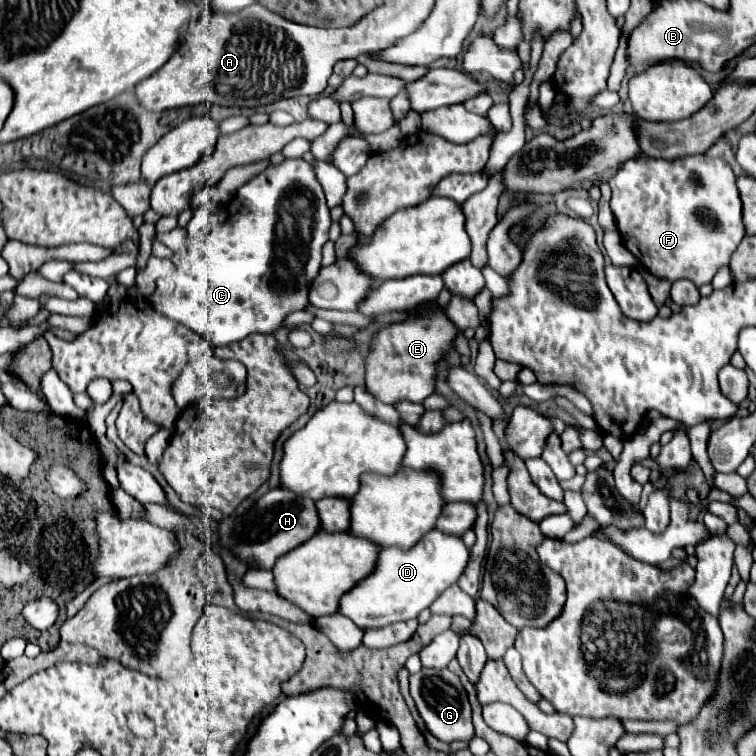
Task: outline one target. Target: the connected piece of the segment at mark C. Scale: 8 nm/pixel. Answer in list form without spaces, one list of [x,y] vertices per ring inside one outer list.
[[[296,158],[268,166],[246,182],[230,200],[228,220],[218,232],[208,234],[198,248],[194,248],[194,242],[192,246],[186,244],[172,272],[176,288],[170,298],[158,298],[156,308],[168,318],[198,332],[214,346],[238,342],[254,332],[270,334],[280,328],[286,314],[308,306],[308,286],[320,270],[320,250],[328,242],[330,224],[330,208],[326,206],[322,186],[310,162]]]

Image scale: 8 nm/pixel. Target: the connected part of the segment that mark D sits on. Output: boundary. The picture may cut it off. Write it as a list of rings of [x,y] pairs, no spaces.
[[[430,530],[414,548],[400,550],[400,548],[382,548],[380,556],[376,560],[374,570],[366,576],[366,580],[358,582],[358,586],[352,586],[342,598],[338,612],[348,616],[358,628],[382,628],[394,622],[404,622],[410,618],[416,618],[424,608],[428,608],[448,586],[458,582],[464,566],[468,562],[468,548],[464,546],[460,536],[446,536],[438,530]]]

